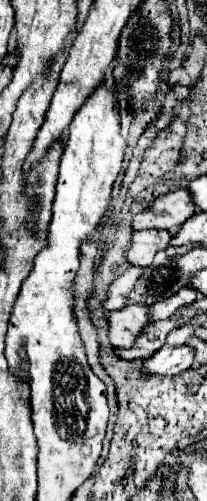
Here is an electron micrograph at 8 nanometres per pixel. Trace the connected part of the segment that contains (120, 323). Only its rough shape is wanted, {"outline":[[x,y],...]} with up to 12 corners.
{"outline":[[147,305],[107,313],[113,347],[131,347],[149,323]]}

